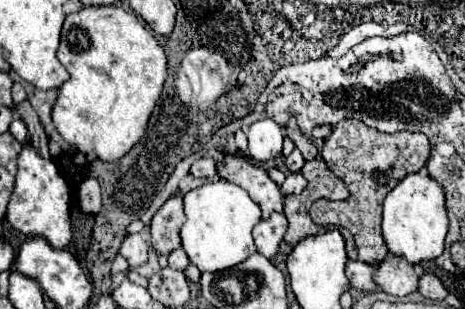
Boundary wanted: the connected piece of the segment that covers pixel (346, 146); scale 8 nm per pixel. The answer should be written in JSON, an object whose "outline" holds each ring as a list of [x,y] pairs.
{"outline":[[[345,119],[325,139],[321,157],[331,171],[345,181],[351,195],[345,201],[315,201],[311,207],[311,219],[315,225],[347,227],[355,237],[359,259],[365,263],[381,263],[389,249],[381,235],[381,205],[387,193],[409,173],[419,171],[429,159],[429,139],[423,133],[399,131],[393,135],[381,133],[357,119]]]}

